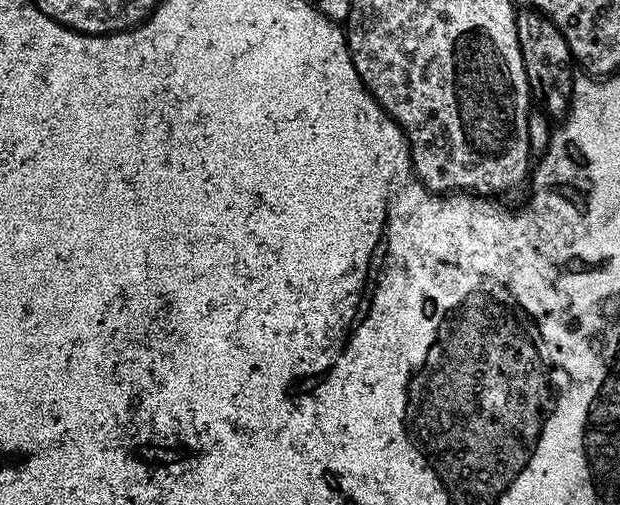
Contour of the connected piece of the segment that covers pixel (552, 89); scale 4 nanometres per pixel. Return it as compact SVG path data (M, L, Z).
M534 8L517 11L518 46L522 50L522 62L526 66L528 91L532 93L535 107L549 118L563 118L568 114L568 104L572 100L574 61L568 39L550 22L543 12Z

